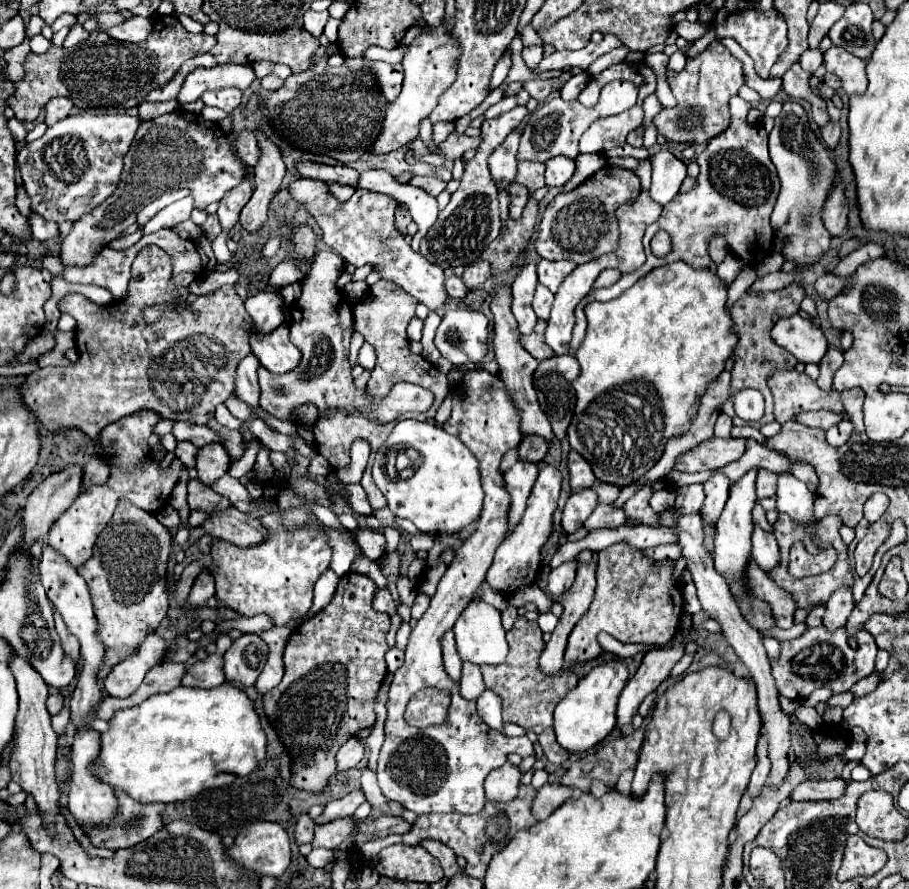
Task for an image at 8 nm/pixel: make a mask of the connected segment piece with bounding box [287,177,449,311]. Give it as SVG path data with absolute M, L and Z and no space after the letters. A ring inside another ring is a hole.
M297 177L289 183L289 193L295 201L299 201L307 213L315 219L317 227L323 231L323 241L339 253L347 263L355 267L371 265L373 271L379 273L383 281L391 281L413 295L419 303L425 303L431 311L439 311L449 295L443 289L445 277L443 269L429 263L423 255L415 253L409 243L395 229L395 209L397 201L383 193L373 193L367 189L357 189L353 197L345 203L339 203L323 181Z

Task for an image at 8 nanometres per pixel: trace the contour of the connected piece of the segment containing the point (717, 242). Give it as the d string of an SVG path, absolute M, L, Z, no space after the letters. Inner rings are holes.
M715 235L711 241L709 241L709 255L713 259L715 265L723 263L725 255L729 253L729 247L727 247L727 241L721 237L721 235Z

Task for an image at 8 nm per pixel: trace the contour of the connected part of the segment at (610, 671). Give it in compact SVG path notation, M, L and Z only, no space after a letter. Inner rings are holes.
M609 661L595 667L587 677L583 677L573 691L555 707L555 735L557 743L571 751L583 753L601 743L615 729L615 709L617 699L627 683L627 665L621 661Z

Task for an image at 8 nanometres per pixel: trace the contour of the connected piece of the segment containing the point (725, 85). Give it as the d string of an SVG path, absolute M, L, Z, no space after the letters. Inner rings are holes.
M713 41L703 53L687 57L683 71L667 71L667 83L677 99L677 107L659 111L655 115L657 131L667 141L679 141L695 147L703 147L711 137L723 133L729 127L729 97L737 95L743 85L743 67L719 41Z

